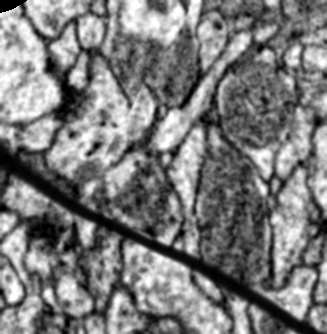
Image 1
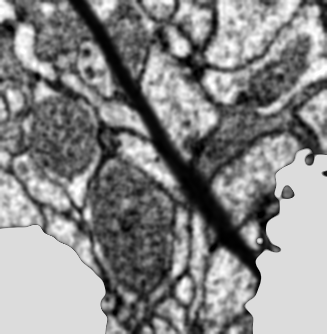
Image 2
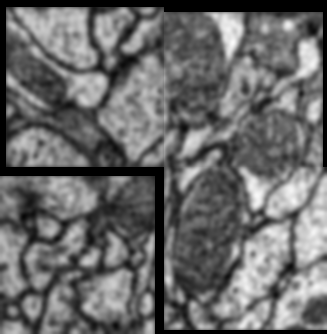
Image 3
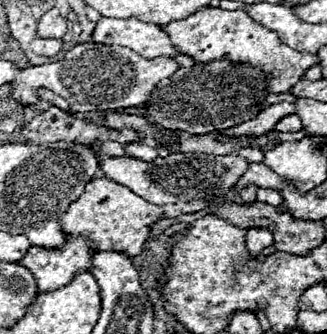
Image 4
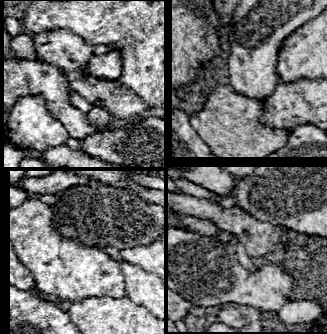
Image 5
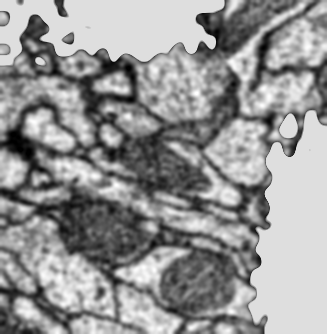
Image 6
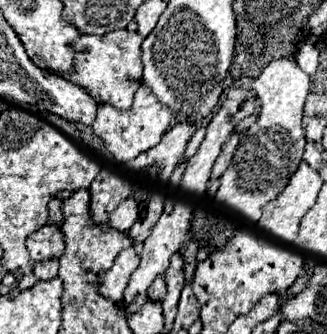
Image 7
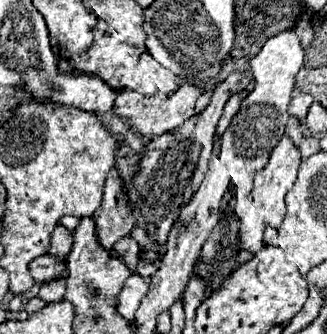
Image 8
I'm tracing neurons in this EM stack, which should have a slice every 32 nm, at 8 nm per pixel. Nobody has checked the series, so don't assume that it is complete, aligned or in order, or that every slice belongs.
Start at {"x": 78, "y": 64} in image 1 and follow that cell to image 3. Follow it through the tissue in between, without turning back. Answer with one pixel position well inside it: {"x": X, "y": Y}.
{"x": 197, "y": 32}

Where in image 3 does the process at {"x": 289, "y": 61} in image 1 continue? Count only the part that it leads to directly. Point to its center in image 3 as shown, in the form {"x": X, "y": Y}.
{"x": 316, "y": 108}

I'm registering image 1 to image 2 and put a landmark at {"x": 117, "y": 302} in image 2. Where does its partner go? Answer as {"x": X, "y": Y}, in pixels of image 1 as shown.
{"x": 263, "y": 285}

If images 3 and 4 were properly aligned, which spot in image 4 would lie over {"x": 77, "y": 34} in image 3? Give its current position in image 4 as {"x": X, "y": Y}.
{"x": 65, "y": 298}

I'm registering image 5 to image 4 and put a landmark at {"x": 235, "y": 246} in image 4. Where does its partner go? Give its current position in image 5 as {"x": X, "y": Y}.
{"x": 131, "y": 66}

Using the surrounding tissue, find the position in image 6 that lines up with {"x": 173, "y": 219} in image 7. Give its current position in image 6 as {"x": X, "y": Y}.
{"x": 98, "y": 187}

